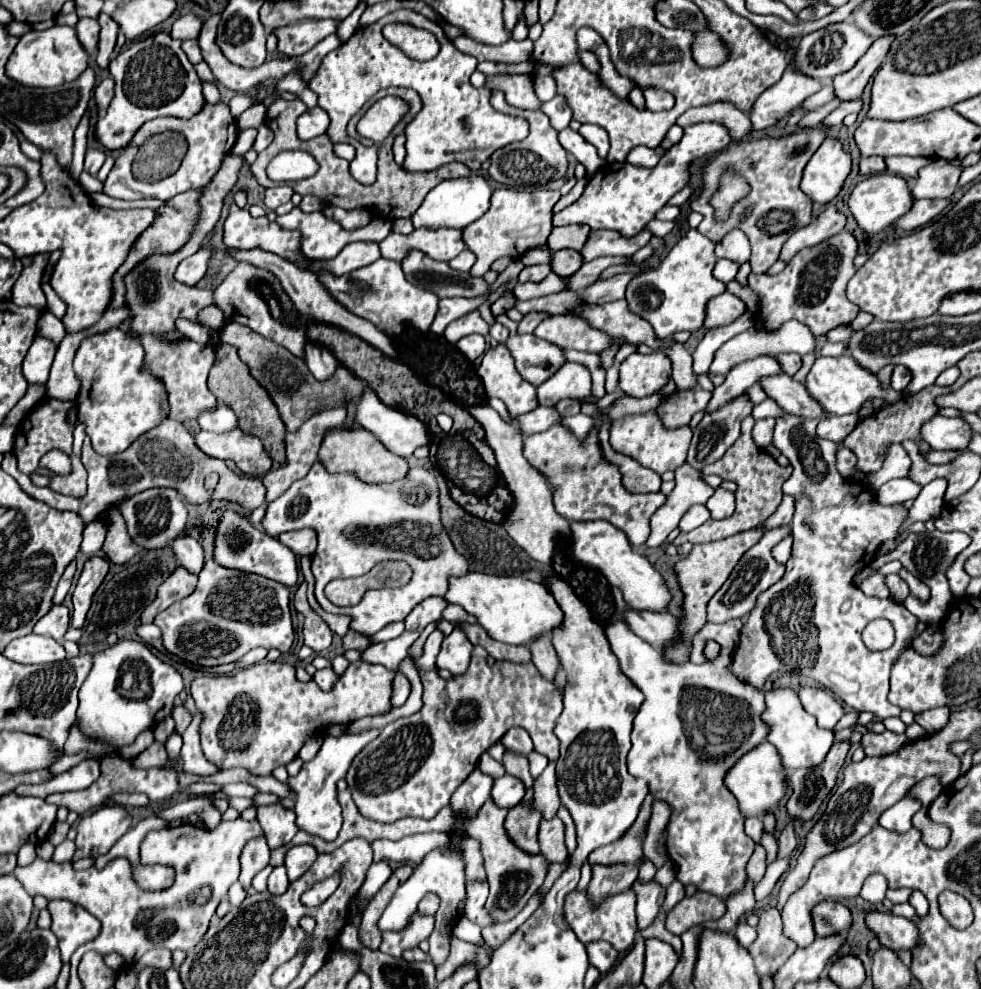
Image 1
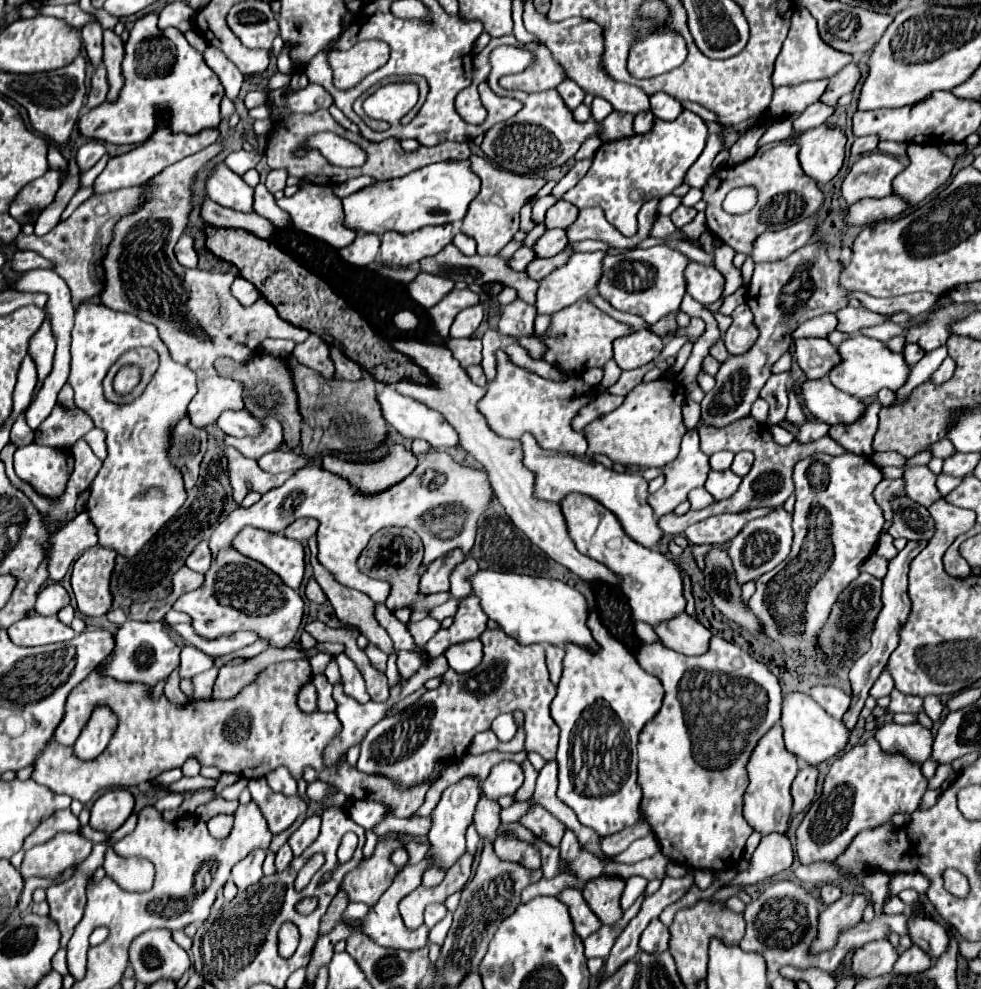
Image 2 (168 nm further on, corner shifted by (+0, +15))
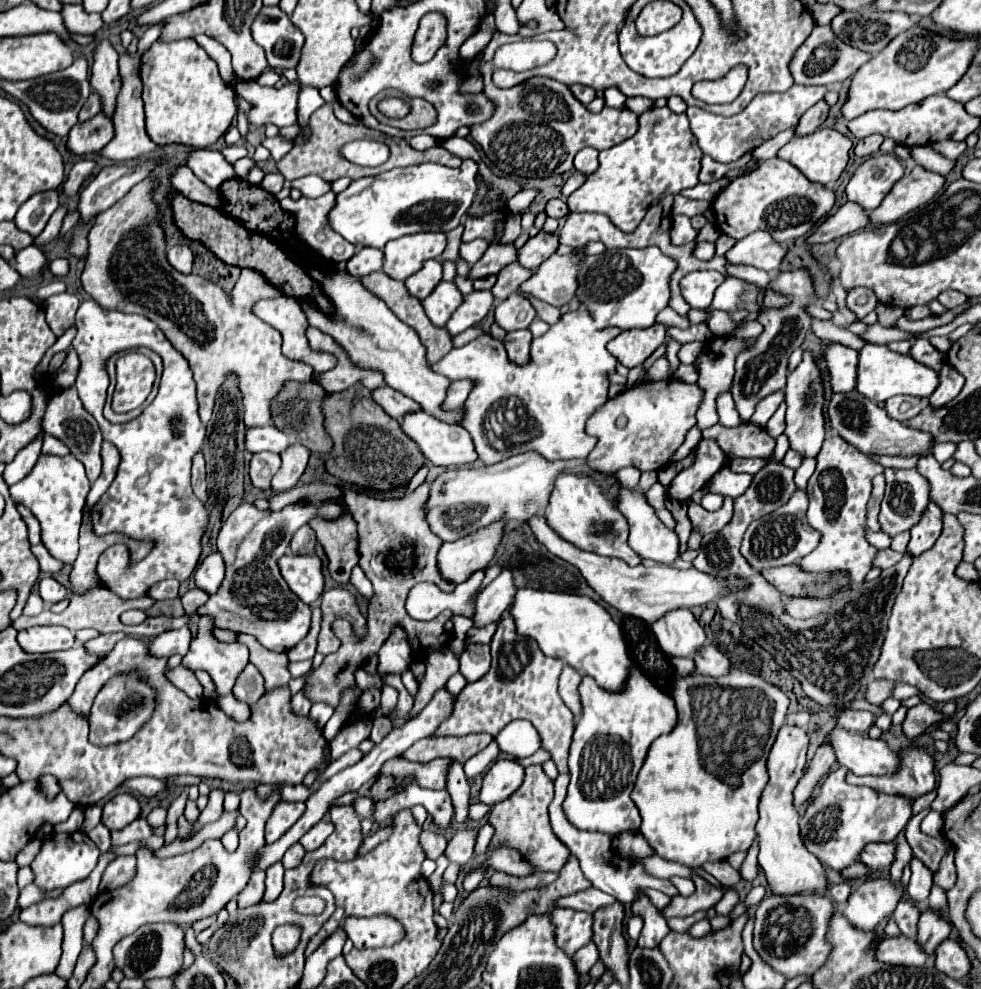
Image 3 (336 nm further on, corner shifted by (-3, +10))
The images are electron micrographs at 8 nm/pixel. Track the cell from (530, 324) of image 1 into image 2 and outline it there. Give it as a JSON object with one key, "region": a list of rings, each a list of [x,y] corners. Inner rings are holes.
{"region":[[[600,250],[598,252],[572,254],[564,266],[552,270],[544,280],[540,280],[540,288],[536,292],[538,314],[554,314],[562,308],[578,302],[590,290],[594,290],[598,280],[600,280],[600,274],[602,274],[602,258],[604,258],[604,252],[600,252]]]}

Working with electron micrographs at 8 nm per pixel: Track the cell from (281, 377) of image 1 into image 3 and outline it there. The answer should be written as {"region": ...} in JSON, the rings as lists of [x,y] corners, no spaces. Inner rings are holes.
{"region":[[[353,387],[349,391],[327,395],[321,411],[325,431],[333,439],[333,449],[323,463],[327,473],[335,475],[337,479],[367,489],[387,491],[407,485],[413,473],[423,465],[423,455],[419,453],[417,445],[401,431],[397,419],[389,417],[381,405],[371,401],[371,395],[365,387]],[[353,397],[359,397],[357,405]]]}

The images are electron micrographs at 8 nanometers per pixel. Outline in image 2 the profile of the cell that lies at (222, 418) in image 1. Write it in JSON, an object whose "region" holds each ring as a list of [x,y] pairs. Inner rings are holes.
{"region":[[[226,410],[226,412],[222,412],[222,416],[218,418],[218,426],[228,436],[234,436],[234,438],[258,436],[262,432],[262,422],[258,418],[254,418],[248,410],[240,410],[240,412]]]}

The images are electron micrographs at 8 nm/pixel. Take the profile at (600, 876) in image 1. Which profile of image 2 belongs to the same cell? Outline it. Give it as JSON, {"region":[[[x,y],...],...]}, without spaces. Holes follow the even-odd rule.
{"region":[[[594,878],[584,888],[584,898],[590,910],[598,916],[602,924],[614,924],[622,918],[620,896],[624,890],[624,880],[620,878]]]}

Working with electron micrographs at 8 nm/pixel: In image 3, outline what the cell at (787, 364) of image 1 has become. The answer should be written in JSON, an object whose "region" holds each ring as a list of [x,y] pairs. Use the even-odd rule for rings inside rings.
{"region":[[[823,343],[823,359],[827,365],[833,391],[851,391],[857,377],[857,351],[841,343]],[[833,347],[839,347],[833,353]]]}

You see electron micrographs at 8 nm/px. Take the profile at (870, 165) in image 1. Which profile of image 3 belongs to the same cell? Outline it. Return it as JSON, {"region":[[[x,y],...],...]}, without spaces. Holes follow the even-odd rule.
{"region":[[[869,135],[865,139],[861,139],[857,145],[855,145],[855,155],[857,157],[869,157],[869,155],[875,155],[879,153],[879,145],[883,143],[883,137],[881,135]]]}

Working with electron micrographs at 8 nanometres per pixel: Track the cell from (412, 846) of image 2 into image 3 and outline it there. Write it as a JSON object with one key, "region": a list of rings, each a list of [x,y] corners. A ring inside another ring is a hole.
{"region":[[[423,831],[421,837],[419,837],[419,841],[421,841],[421,847],[423,847],[427,859],[433,859],[433,861],[439,855],[443,855],[443,851],[447,847],[445,837],[441,833],[433,833],[433,831]]]}

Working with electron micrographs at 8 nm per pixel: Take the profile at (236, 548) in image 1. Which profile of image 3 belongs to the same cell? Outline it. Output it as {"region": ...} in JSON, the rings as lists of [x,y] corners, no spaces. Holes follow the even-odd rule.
{"region":[[[285,553],[277,561],[283,579],[289,589],[307,605],[317,603],[323,591],[323,575],[321,575],[321,559],[317,555],[293,555]]]}

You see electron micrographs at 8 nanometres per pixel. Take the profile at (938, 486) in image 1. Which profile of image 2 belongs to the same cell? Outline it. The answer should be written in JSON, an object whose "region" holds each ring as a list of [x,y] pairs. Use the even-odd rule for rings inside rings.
{"region":[[[940,474],[936,486],[938,486],[938,490],[946,496],[946,494],[952,492],[952,490],[962,482],[962,480],[964,480],[964,478],[950,478],[950,476],[946,476],[946,474]]]}

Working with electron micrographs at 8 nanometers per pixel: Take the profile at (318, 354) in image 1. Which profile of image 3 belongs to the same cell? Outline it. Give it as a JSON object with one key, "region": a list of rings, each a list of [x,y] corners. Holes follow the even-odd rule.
{"region":[[[383,385],[373,389],[373,399],[389,413],[393,419],[401,419],[409,411],[417,411],[419,405],[413,399],[407,399],[403,393],[397,393],[395,389]]]}

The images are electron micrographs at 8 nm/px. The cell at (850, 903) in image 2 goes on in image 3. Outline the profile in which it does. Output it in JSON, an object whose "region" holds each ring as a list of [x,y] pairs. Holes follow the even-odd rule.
{"region":[[[887,877],[865,881],[849,895],[843,915],[855,929],[873,931],[883,917],[893,913],[903,891],[901,885],[893,885]]]}

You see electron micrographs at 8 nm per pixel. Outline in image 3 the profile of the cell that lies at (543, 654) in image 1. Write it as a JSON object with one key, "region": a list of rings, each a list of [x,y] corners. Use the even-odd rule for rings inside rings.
{"region":[[[565,665],[559,675],[559,695],[575,715],[579,713],[579,697],[577,697],[579,681],[581,681],[581,675],[577,673],[577,669]]]}

